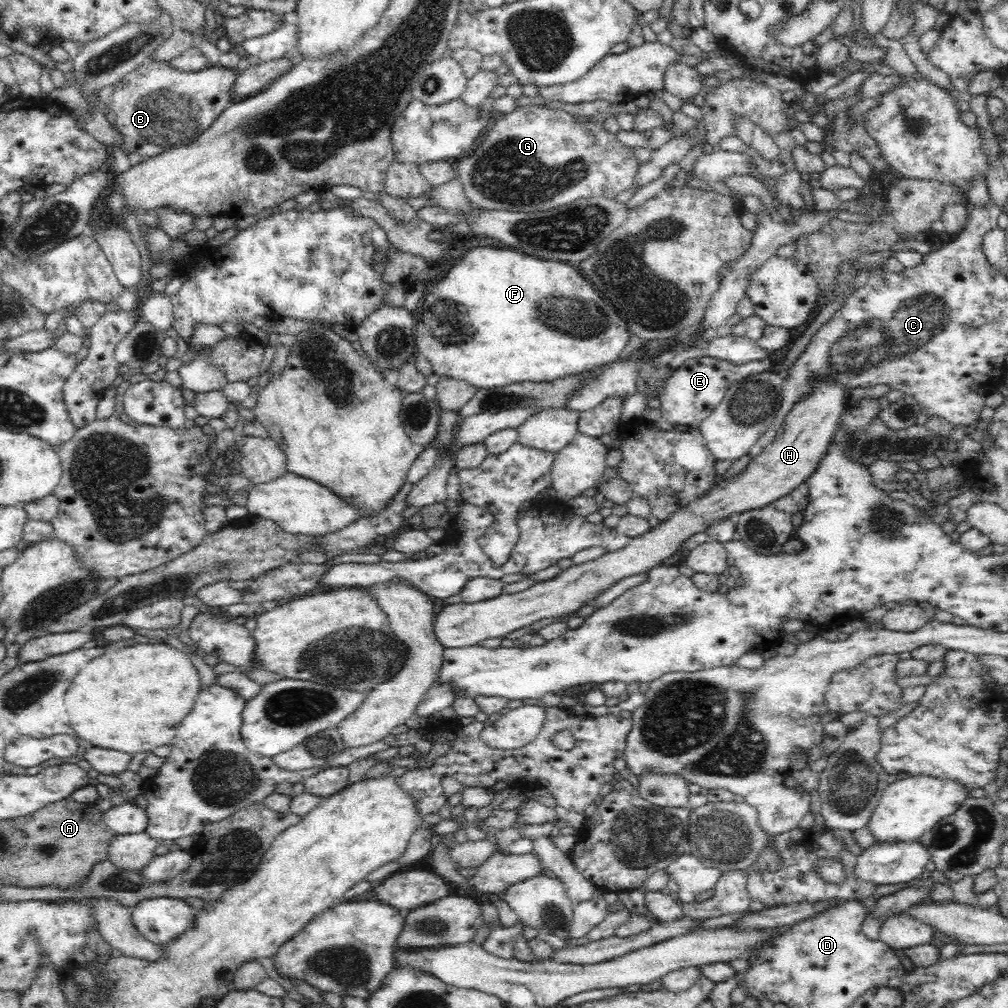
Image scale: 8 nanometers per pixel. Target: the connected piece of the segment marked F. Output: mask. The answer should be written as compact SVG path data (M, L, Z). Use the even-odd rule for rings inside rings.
M495 247L472 248L472 250L465 252L460 262L454 264L434 286L430 286L430 290L425 293L413 315L416 319L414 334L418 352L430 361L433 373L438 377L448 376L464 380L476 389L495 388L516 382L554 382L558 378L586 374L586 372L595 371L597 368L602 368L620 359L626 352L627 346L632 344L634 340L629 326L618 316L618 312L570 264L564 264L558 260L534 258L534 256L522 254L518 250L510 250L510 247L502 249Z

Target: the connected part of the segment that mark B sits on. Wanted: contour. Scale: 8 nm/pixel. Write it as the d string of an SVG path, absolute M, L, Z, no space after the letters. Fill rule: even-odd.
M152 61L140 65L114 84L105 86L99 99L108 110L116 114L115 128L121 134L123 147L140 156L156 156L170 148L188 145L202 134L220 116L220 113L232 103L230 88L236 80L237 69L222 66L209 66L196 72L182 72L168 65L167 61Z

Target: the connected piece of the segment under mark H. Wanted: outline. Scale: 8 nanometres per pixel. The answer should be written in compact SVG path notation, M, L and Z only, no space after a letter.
M817 379L812 382L812 393L800 398L786 416L776 438L755 456L745 468L732 478L717 483L702 497L694 499L689 505L669 516L659 525L640 536L633 537L629 543L614 552L606 551L602 556L571 565L562 569L551 579L538 581L533 586L513 594L500 594L496 598L474 602L464 601L447 604L441 612L434 615L433 632L444 648L460 648L478 645L487 638L504 637L515 630L532 625L550 616L566 616L584 606L584 602L596 598L602 590L614 584L618 578L632 574L649 572L650 568L660 565L662 560L674 555L684 540L692 534L705 530L718 520L736 516L738 512L762 508L789 494L816 471L818 462L826 454L830 440L837 430L839 419L847 406L848 388L830 379Z

